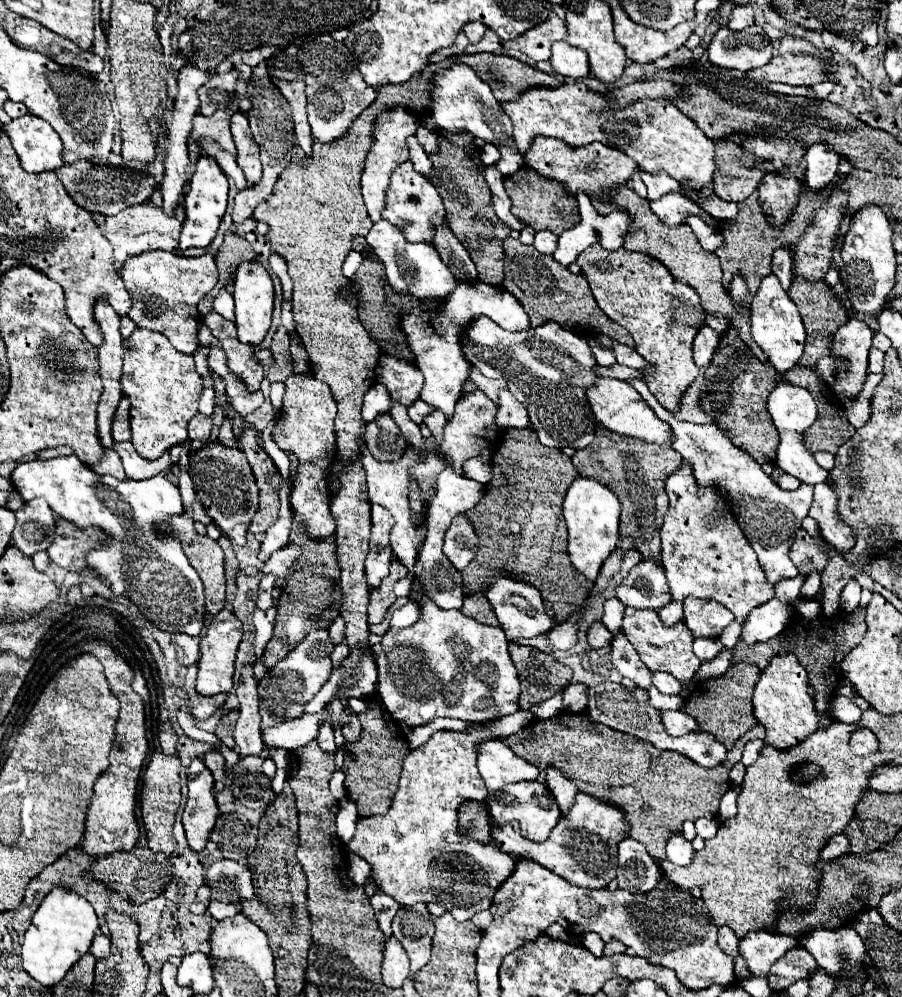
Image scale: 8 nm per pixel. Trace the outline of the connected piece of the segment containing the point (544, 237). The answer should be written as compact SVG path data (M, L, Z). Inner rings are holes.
M548 230L536 232L534 246L536 246L542 254L554 254L556 248L558 248L558 236L552 234L552 232L548 232Z

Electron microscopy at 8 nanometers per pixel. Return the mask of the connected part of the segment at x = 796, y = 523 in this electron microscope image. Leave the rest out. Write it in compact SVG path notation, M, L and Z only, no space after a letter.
M656 398L650 402L650 406L660 420L670 424L674 432L674 450L680 452L682 458L692 464L698 488L702 492L720 492L728 500L732 514L736 516L736 522L740 524L744 536L750 540L754 552L758 554L758 562L766 572L766 580L774 584L780 578L798 576L796 566L788 558L788 550L792 546L796 530L800 528L800 522L808 516L814 486L800 484L798 490L782 490L768 480L768 474L764 474L760 464L756 464L750 456L738 450L732 444L732 440L726 434L722 434L722 430L714 424L680 422L668 410L664 410Z

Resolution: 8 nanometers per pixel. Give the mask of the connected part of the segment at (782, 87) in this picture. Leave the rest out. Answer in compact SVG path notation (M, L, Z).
M772 83L768 84L768 88L773 92L788 95L788 96L804 96L808 98L816 98L814 94L812 94L811 87L807 86L790 86L788 84L783 83Z

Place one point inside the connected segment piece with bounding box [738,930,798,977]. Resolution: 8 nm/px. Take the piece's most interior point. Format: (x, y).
(760, 949)

